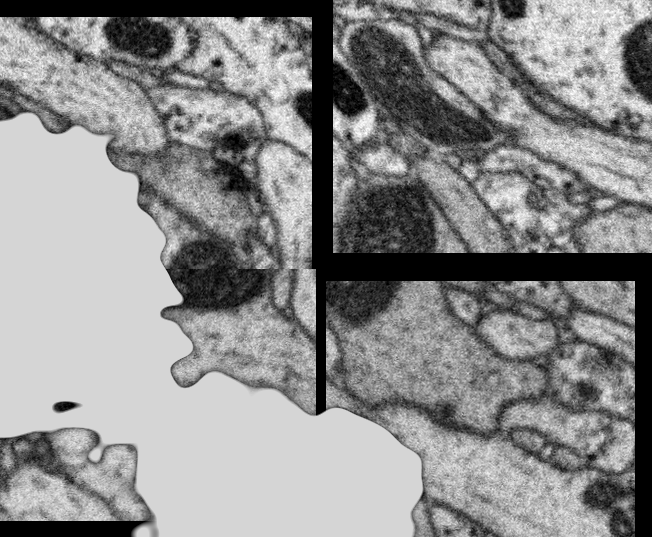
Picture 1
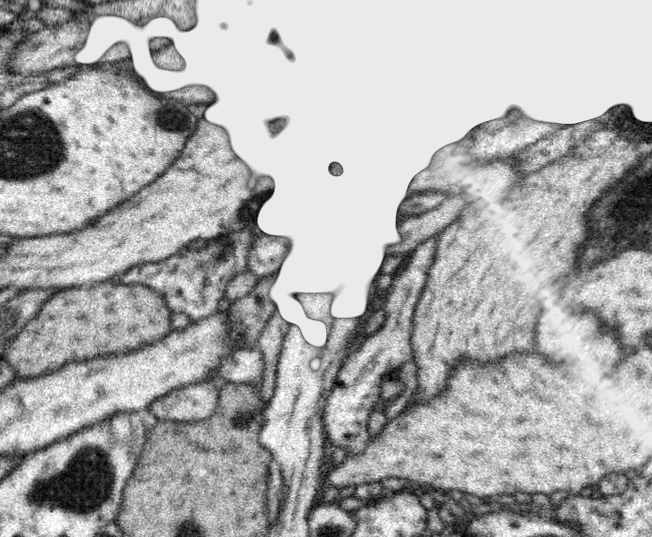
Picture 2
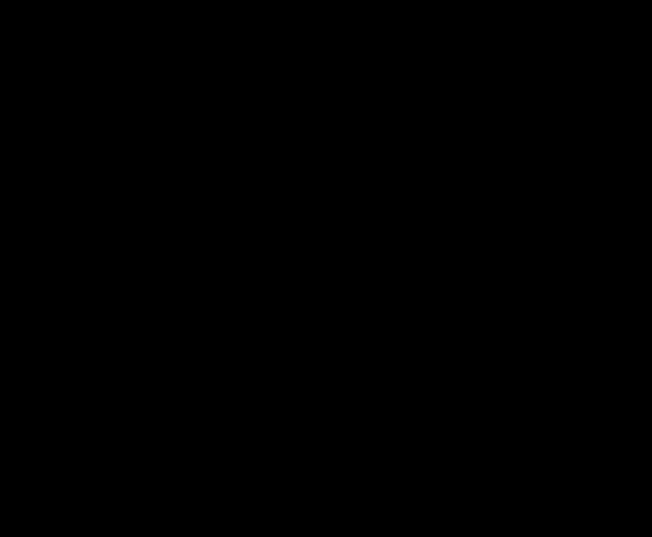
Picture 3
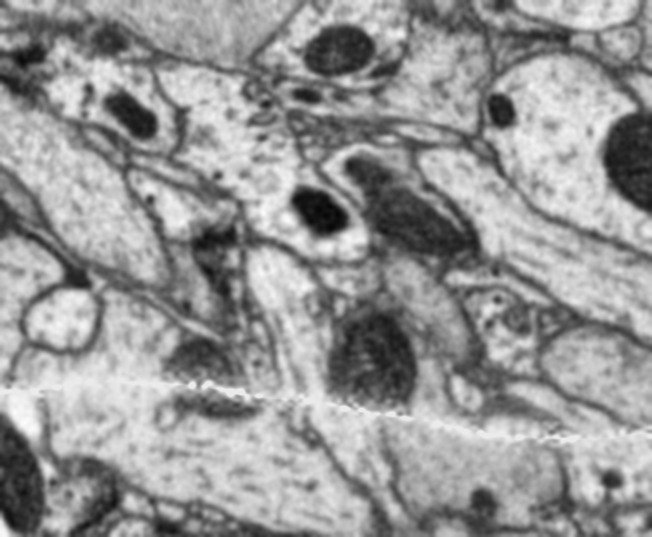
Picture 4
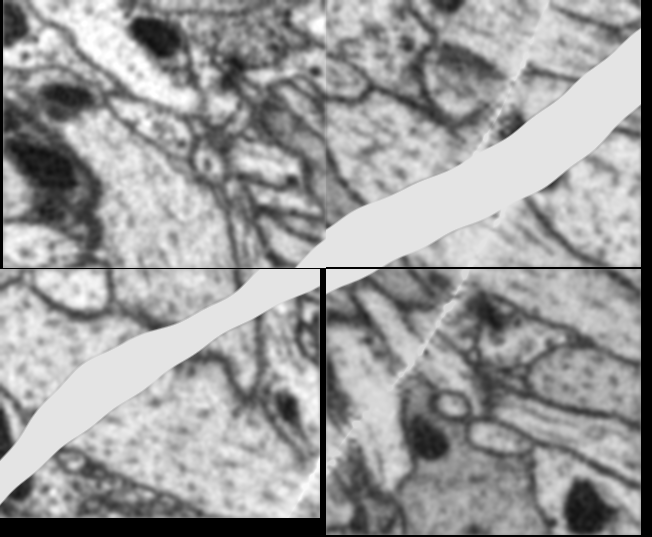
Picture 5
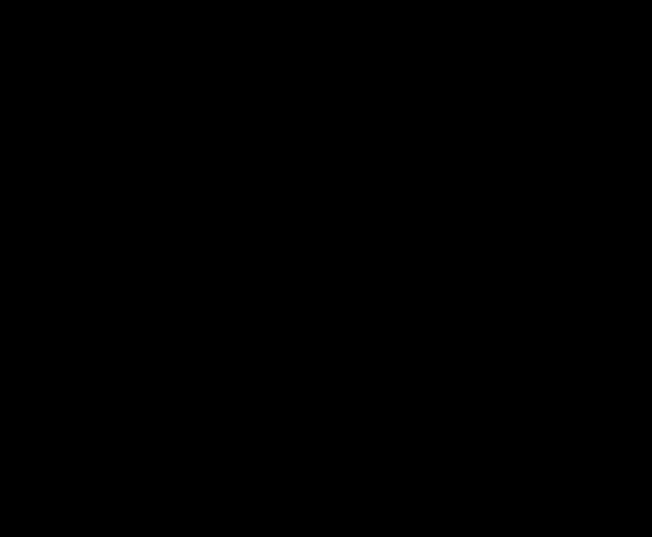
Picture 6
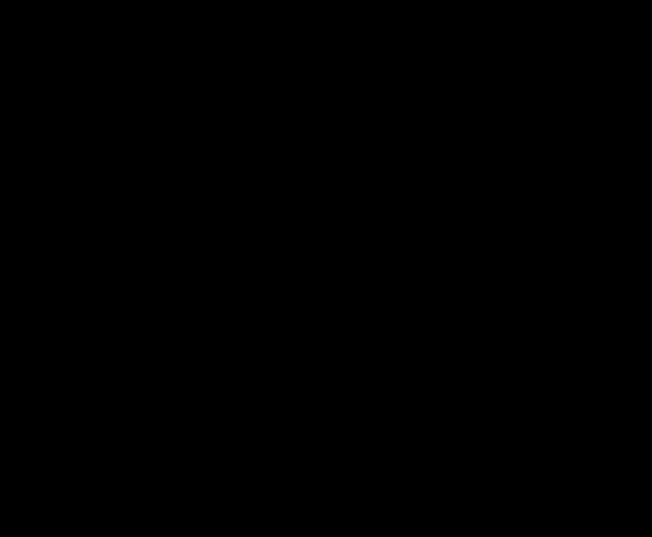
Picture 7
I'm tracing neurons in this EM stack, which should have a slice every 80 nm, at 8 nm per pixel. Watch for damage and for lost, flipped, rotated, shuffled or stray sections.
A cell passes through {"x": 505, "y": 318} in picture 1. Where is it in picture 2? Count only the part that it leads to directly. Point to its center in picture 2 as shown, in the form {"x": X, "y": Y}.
{"x": 194, "y": 403}

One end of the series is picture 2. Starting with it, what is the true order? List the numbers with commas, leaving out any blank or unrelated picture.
2, 5, 4, 1

